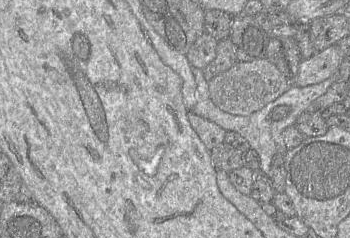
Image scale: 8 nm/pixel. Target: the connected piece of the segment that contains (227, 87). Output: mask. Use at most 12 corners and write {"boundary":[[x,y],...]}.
{"boundary":[[268,59],[208,81],[222,111],[250,115],[291,86]]}

